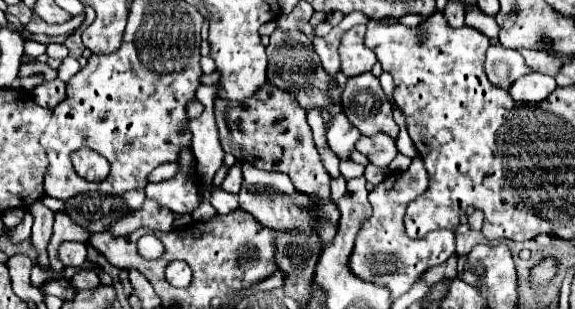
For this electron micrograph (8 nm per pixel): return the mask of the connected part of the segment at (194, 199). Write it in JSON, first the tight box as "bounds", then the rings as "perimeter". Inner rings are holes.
{"bounds":[145,149,201,215],"perimeter":[[[185,149],[185,153],[181,153],[179,165],[181,165],[181,169],[173,179],[149,183],[145,187],[145,195],[147,195],[147,199],[157,201],[159,205],[171,209],[173,213],[185,215],[185,213],[191,213],[193,209],[197,209],[201,203],[197,179],[195,179],[195,157],[189,149]]]}

